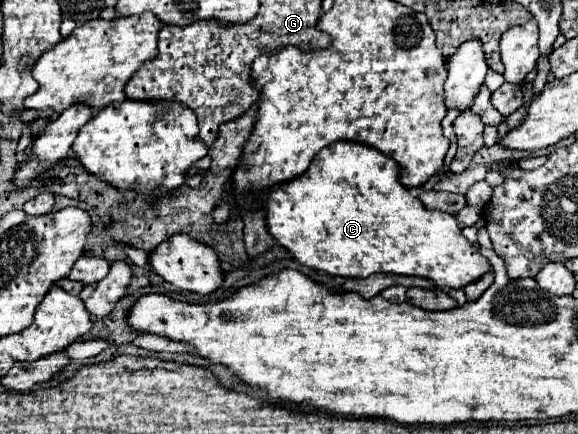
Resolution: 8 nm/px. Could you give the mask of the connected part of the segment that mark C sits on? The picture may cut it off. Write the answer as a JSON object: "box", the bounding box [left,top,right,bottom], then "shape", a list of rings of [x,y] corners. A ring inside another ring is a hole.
{"box":[267,142,491,290],"shape":[[[335,142],[323,148],[305,174],[271,188],[267,196],[267,228],[301,264],[331,276],[365,278],[377,272],[391,272],[429,278],[433,286],[449,290],[463,288],[491,270],[489,260],[461,234],[455,216],[439,210],[425,210],[421,200],[411,196],[411,192],[397,182],[397,162],[357,142]]]}

